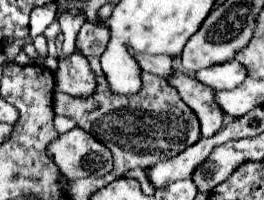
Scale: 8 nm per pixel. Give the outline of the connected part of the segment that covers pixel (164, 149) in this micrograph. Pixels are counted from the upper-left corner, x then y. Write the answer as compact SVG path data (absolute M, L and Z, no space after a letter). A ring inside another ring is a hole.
M89 20L81 26L77 34L75 48L81 52L87 62L91 64L95 76L97 76L97 92L93 98L77 100L77 97L64 93L55 93L53 97L53 110L56 115L69 116L77 122L79 128L89 132L93 138L97 138L101 144L105 144L113 154L113 178L121 178L131 168L151 168L151 164L157 164L159 160L167 160L171 156L177 156L183 152L183 148L195 144L195 140L201 138L199 122L195 112L183 100L179 100L179 94L175 88L171 88L165 78L159 78L149 72L141 72L143 88L149 88L149 94L129 94L121 96L109 90L109 82L105 78L105 72L101 70L101 56L109 42L109 28L97 26ZM145 98L149 98L149 108L145 104ZM119 112L119 114L113 114ZM185 128L185 136L183 136Z

